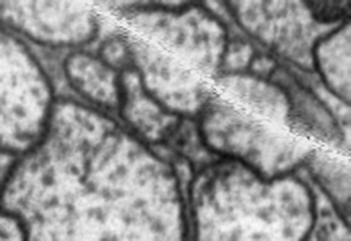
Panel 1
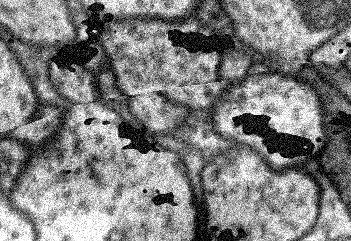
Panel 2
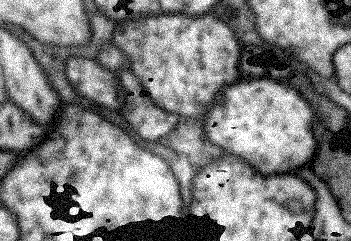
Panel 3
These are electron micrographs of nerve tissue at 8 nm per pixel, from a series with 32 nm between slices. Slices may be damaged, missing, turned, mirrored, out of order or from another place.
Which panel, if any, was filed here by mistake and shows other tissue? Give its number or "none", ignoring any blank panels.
none

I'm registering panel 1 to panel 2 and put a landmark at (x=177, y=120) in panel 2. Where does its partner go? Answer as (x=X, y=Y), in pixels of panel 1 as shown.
(x=171, y=129)

